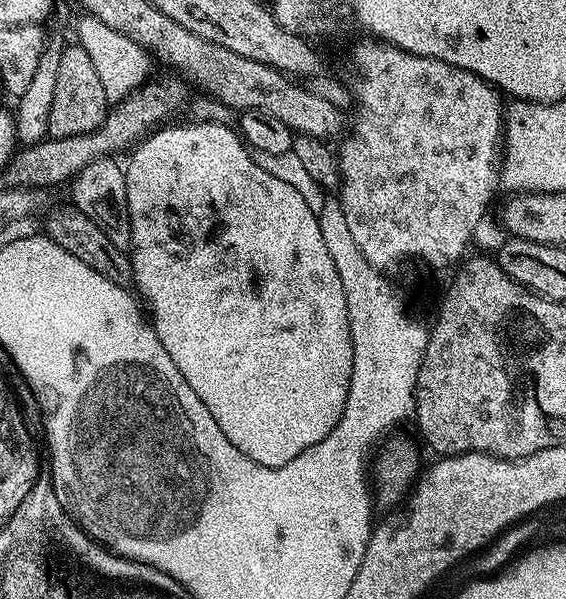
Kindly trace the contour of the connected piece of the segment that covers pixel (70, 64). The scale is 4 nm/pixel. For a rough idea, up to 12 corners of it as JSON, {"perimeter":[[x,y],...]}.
{"perimeter":[[63,46],[52,137],[99,129],[109,112],[85,47]]}

